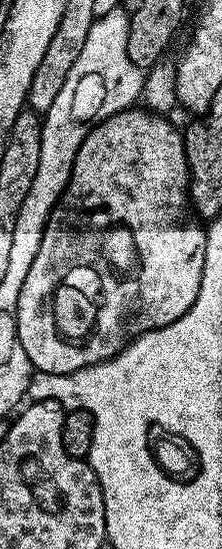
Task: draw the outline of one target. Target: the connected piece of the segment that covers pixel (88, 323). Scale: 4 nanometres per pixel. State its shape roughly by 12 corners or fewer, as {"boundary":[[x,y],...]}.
{"boundary":[[142,107],[87,133],[20,287],[64,375],[200,295],[186,143]]}

